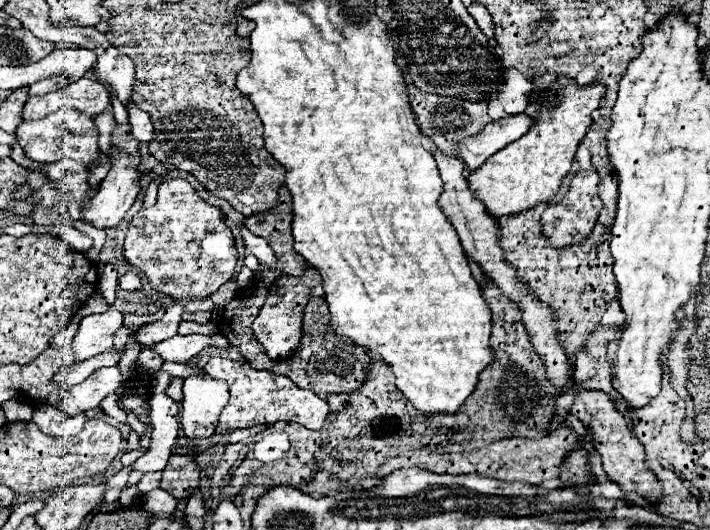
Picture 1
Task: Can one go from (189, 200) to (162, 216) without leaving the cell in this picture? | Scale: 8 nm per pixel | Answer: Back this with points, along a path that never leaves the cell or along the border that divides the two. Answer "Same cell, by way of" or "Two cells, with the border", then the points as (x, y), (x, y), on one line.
Same cell, by way of (190, 202)

